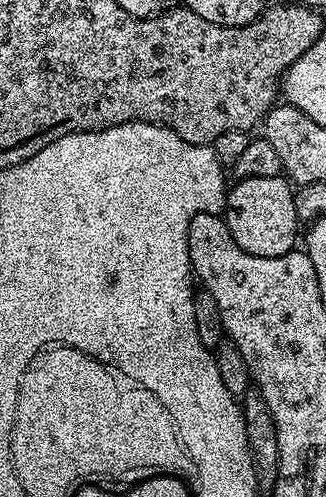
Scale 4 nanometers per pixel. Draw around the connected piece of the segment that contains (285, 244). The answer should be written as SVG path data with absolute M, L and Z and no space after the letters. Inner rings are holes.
M282 176L272 178L248 178L237 181L227 191L224 219L236 246L248 254L264 258L283 256L295 247L294 239L299 239L300 221L294 205L295 189L289 179Z

